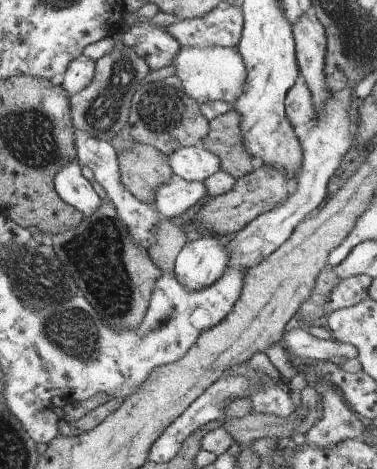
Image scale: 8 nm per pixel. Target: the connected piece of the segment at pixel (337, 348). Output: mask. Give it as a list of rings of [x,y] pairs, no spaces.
[[[304,326],[285,332],[282,343],[292,358],[301,358],[304,362],[338,363],[359,356],[353,344],[316,338]]]

